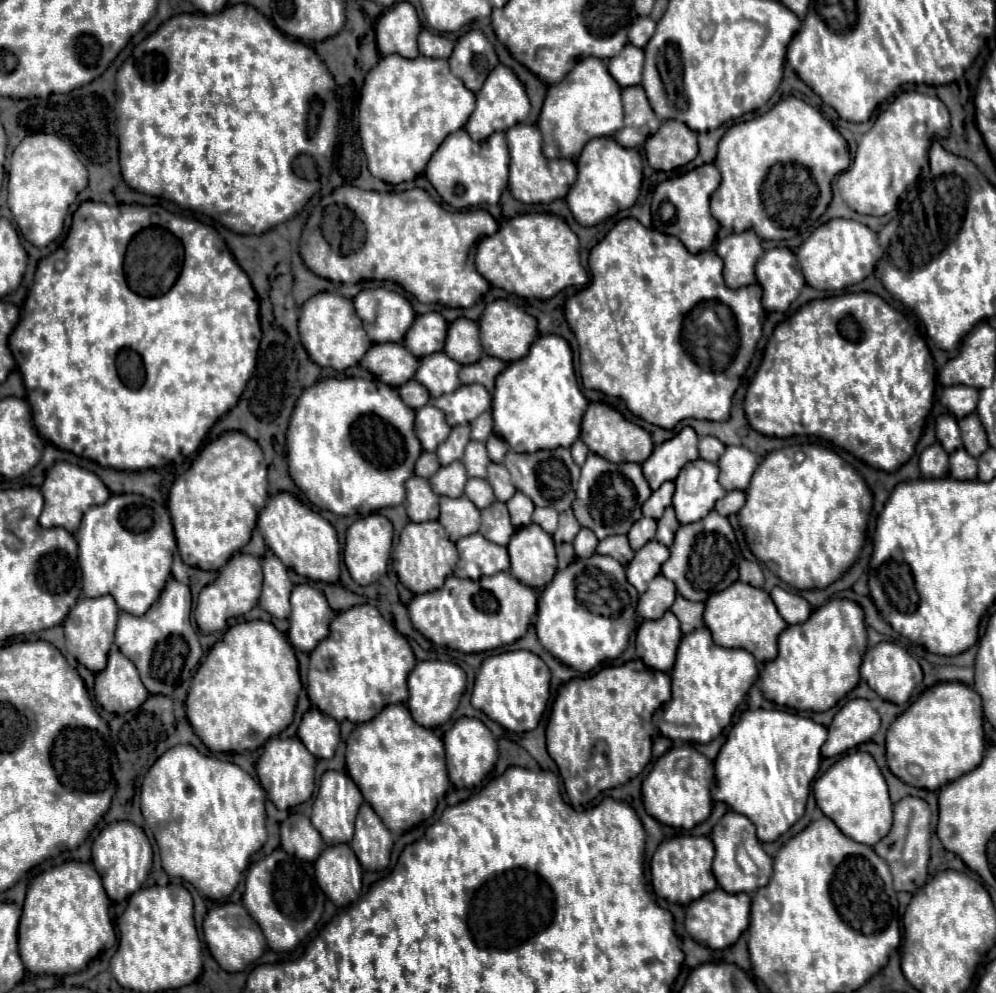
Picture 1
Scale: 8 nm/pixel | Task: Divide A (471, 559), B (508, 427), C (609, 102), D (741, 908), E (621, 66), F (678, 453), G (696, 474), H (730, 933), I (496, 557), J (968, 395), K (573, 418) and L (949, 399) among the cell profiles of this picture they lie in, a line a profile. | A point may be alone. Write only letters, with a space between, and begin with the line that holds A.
A I
B K
C
D H
E
F
G
J L

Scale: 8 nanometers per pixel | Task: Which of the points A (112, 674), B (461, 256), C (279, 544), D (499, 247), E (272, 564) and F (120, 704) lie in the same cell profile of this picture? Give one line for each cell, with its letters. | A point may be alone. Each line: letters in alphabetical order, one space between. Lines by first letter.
A F
B
C
D
E

